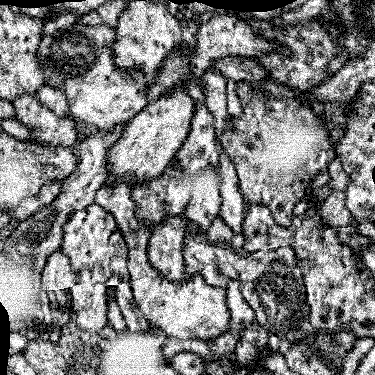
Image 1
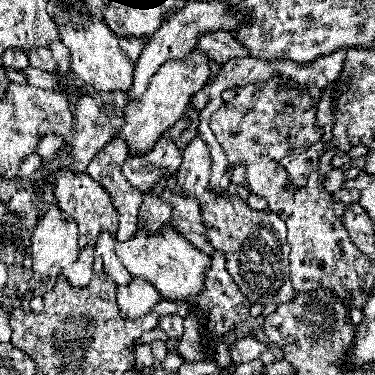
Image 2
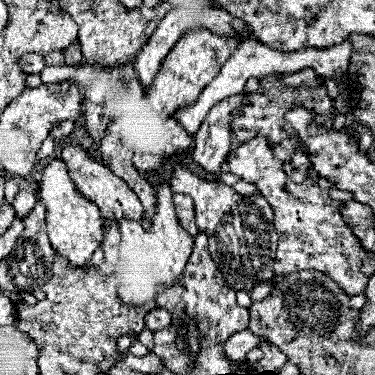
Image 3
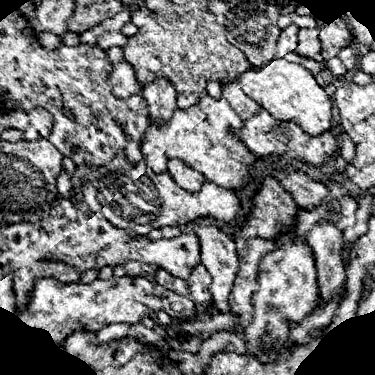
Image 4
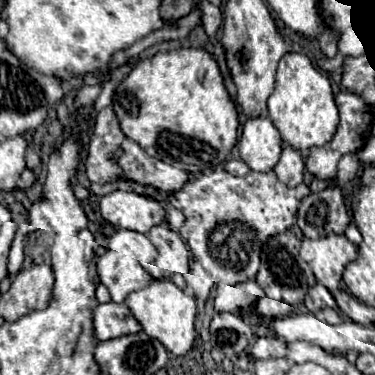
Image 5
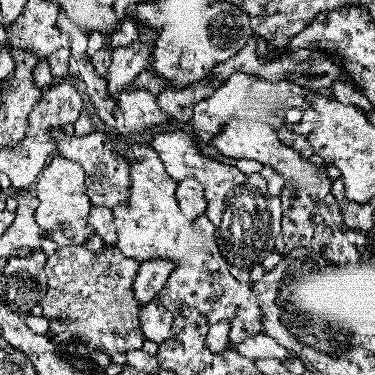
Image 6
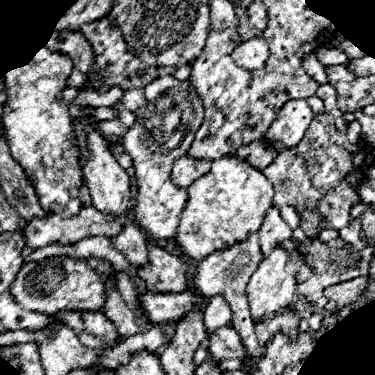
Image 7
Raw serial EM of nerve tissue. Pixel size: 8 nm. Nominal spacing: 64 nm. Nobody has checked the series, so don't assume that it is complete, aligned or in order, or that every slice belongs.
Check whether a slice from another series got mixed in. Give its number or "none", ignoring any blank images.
5

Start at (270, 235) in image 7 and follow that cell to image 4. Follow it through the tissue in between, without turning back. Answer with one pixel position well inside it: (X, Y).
(246, 107)

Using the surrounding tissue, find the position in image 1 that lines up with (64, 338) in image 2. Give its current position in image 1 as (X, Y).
(83, 373)

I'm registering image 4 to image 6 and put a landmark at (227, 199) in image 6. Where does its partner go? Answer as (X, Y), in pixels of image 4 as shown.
(163, 204)

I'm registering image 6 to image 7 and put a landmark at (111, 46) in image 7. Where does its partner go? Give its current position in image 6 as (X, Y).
(327, 234)

